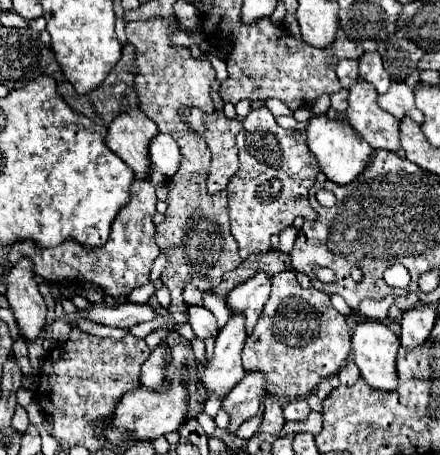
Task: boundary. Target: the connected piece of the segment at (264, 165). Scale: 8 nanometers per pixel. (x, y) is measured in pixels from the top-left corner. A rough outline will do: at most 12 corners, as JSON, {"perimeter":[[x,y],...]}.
{"perimeter":[[252,110],[226,186],[242,260],[316,218],[320,166],[298,130]]}

